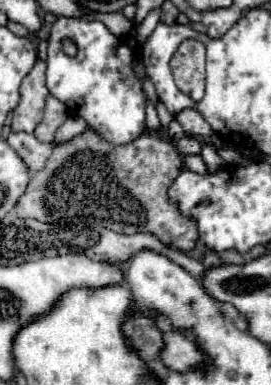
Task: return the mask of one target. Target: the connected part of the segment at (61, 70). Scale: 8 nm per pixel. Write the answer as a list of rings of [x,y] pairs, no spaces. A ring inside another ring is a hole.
[[[57,18],[57,22],[53,24],[49,38],[49,56],[47,56],[47,88],[55,98],[59,98],[69,108],[69,112],[73,110],[77,116],[81,116],[97,134],[101,134],[113,146],[129,144],[145,130],[145,94],[131,66],[133,66],[133,50],[127,46],[125,40],[113,36],[103,22]],[[63,40],[75,42],[77,54],[73,58],[63,54]]]

